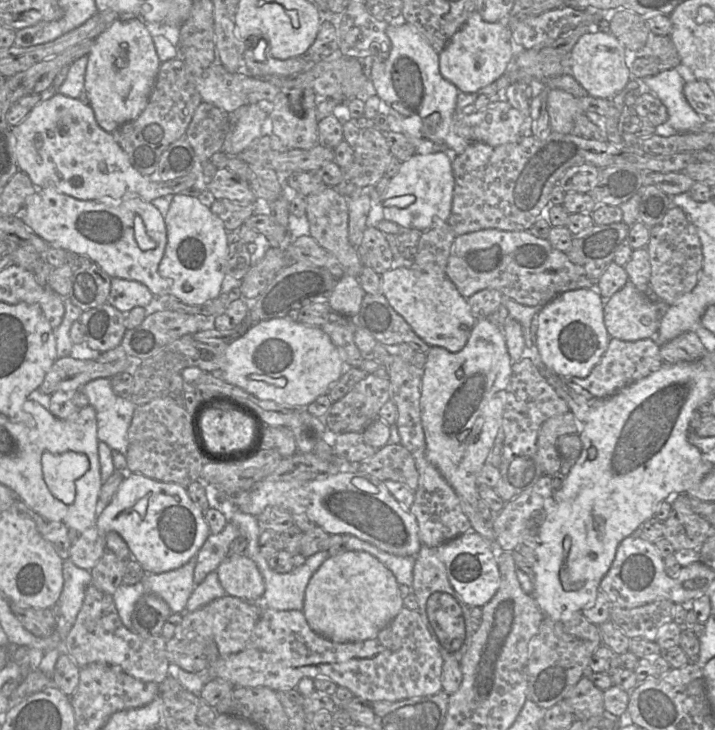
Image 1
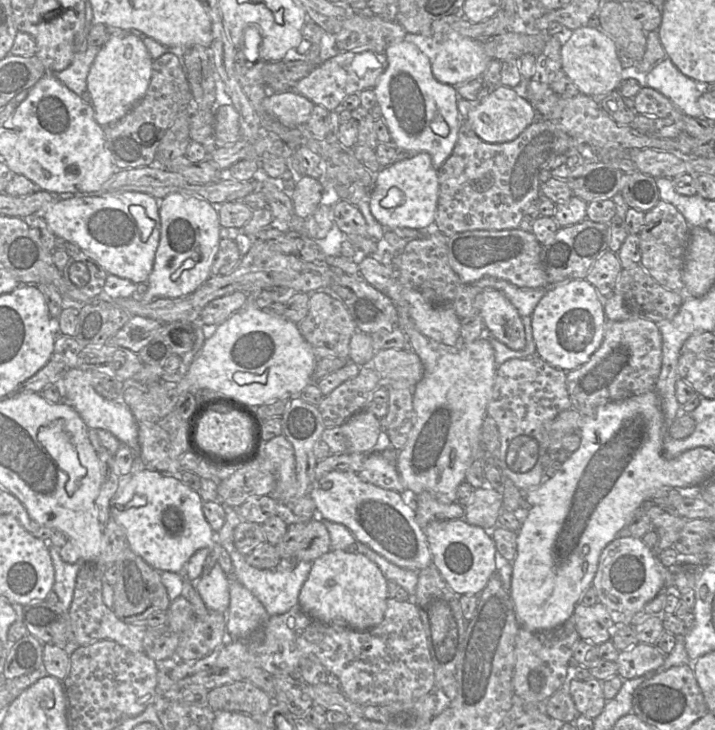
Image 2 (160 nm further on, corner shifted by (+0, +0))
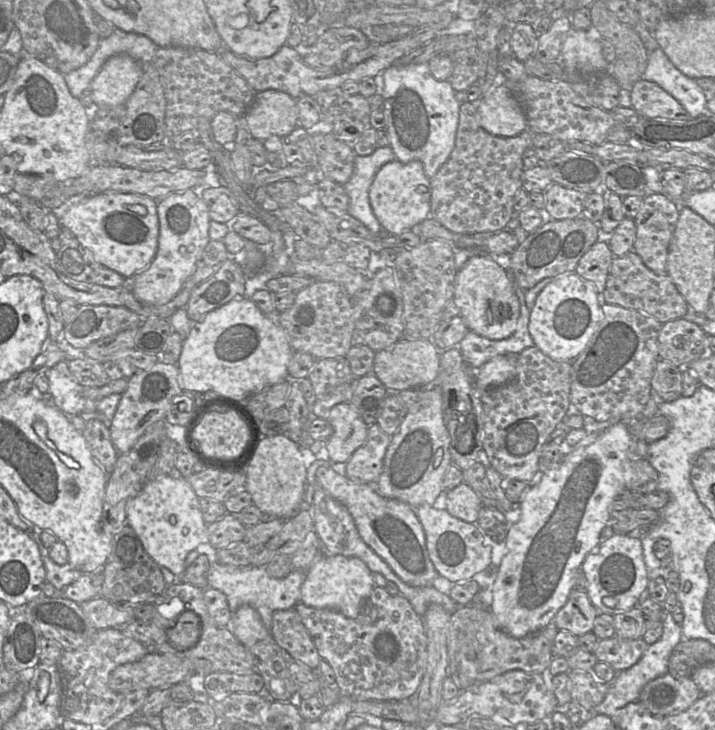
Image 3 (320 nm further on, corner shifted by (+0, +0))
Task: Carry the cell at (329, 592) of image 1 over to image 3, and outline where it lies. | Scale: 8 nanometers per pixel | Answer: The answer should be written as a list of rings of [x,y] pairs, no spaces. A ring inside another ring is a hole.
[[[322,554],[307,570],[299,602],[308,607],[331,609],[348,618],[356,618],[374,587],[373,573],[359,558]]]

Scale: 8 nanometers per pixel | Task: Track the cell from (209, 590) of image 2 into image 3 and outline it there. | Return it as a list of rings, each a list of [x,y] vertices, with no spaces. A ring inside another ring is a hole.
[[[216,559],[211,562],[208,570],[207,587],[225,594],[228,608],[232,614],[242,605],[252,606],[258,612],[264,626],[271,633],[272,614],[276,610],[287,610],[298,604],[305,576],[305,571],[292,570],[284,578],[273,578],[267,573],[265,567],[234,567],[223,565]]]

